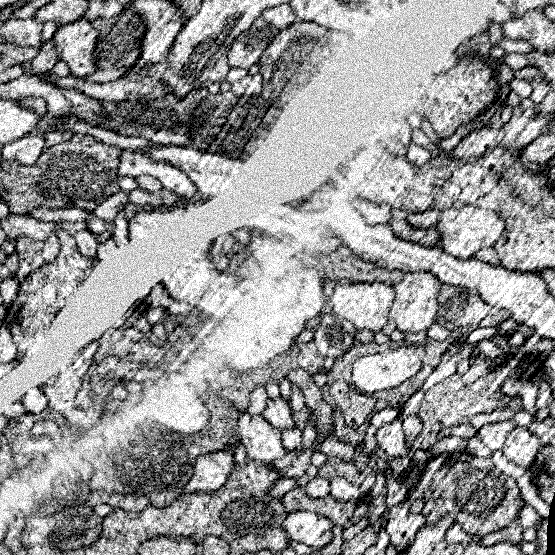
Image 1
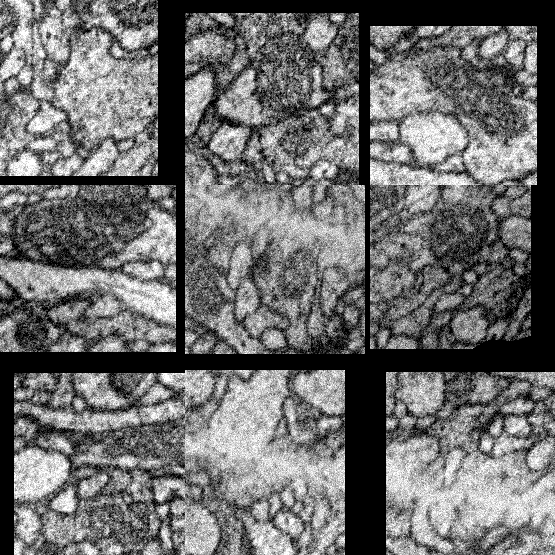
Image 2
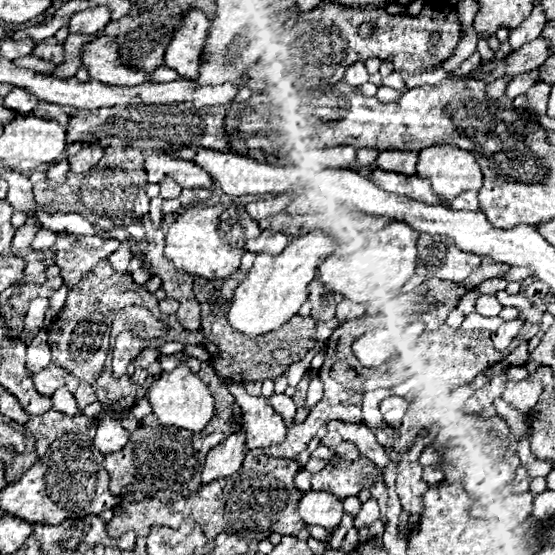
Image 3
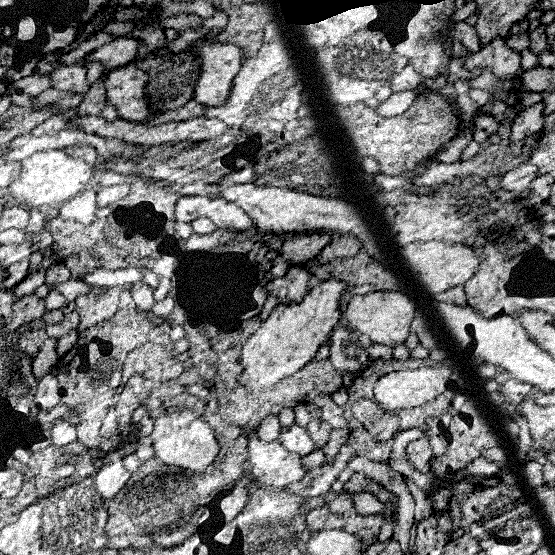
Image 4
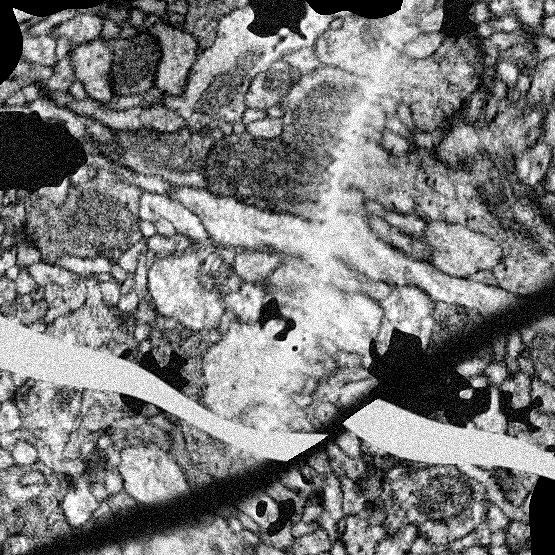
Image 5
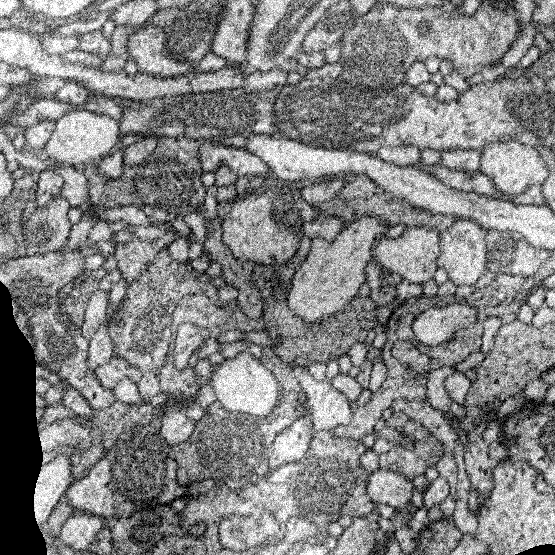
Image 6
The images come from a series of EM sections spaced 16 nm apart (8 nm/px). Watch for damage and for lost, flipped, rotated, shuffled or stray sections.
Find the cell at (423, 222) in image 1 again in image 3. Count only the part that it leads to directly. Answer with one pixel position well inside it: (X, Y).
(396, 162)

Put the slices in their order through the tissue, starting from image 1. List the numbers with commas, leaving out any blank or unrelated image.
1, 5, 4, 2, 6, 3

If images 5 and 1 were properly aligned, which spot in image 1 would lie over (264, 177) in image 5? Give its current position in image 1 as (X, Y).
(247, 132)

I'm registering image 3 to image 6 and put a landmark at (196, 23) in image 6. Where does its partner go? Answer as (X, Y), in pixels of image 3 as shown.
(149, 34)

